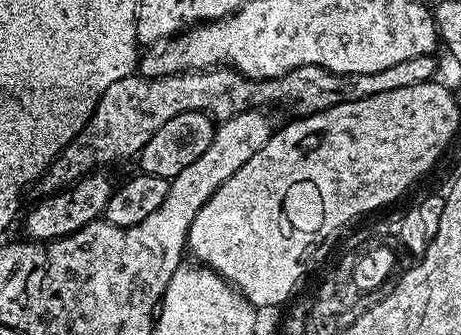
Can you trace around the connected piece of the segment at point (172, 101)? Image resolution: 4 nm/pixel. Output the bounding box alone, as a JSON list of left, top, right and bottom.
[33,54,436,196]

